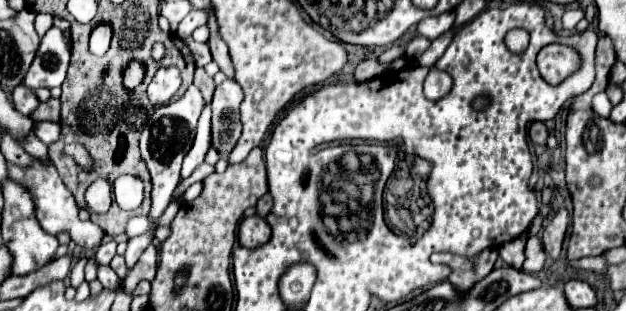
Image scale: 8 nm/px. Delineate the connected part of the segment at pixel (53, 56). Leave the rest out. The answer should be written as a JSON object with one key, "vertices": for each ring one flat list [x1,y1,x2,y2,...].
{"vertices":[[52,26,40,42,40,48,24,78,24,84,28,88,60,86,66,78,68,64,70,64,70,44,64,32]]}

